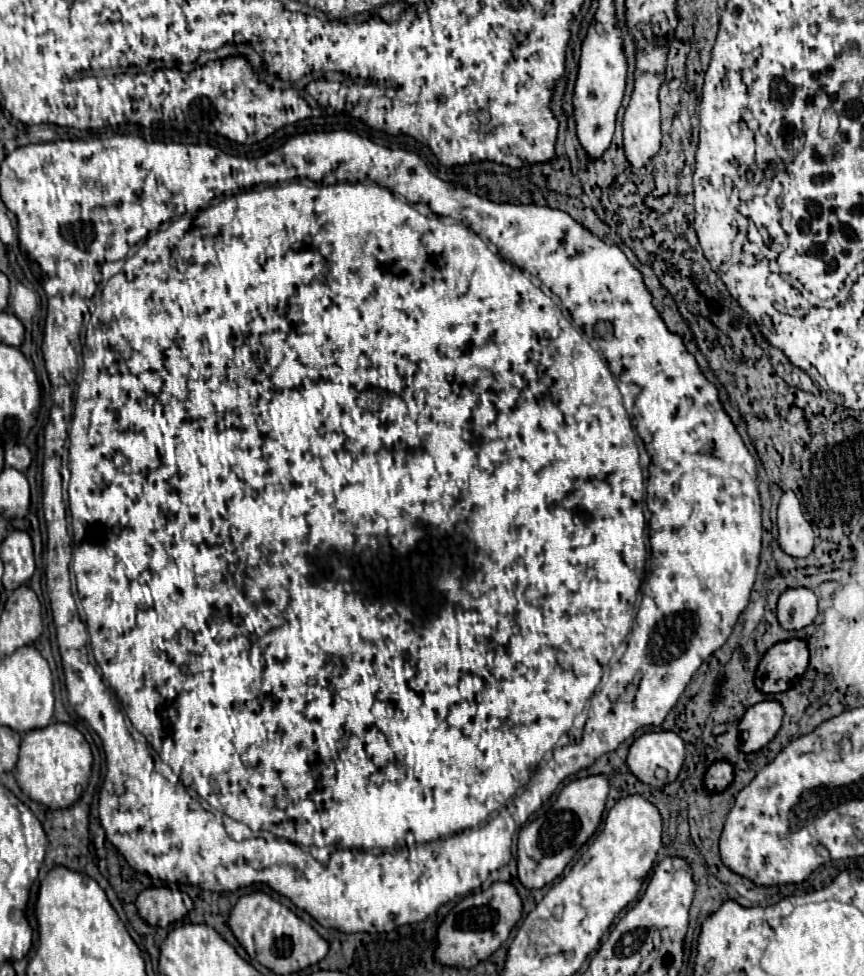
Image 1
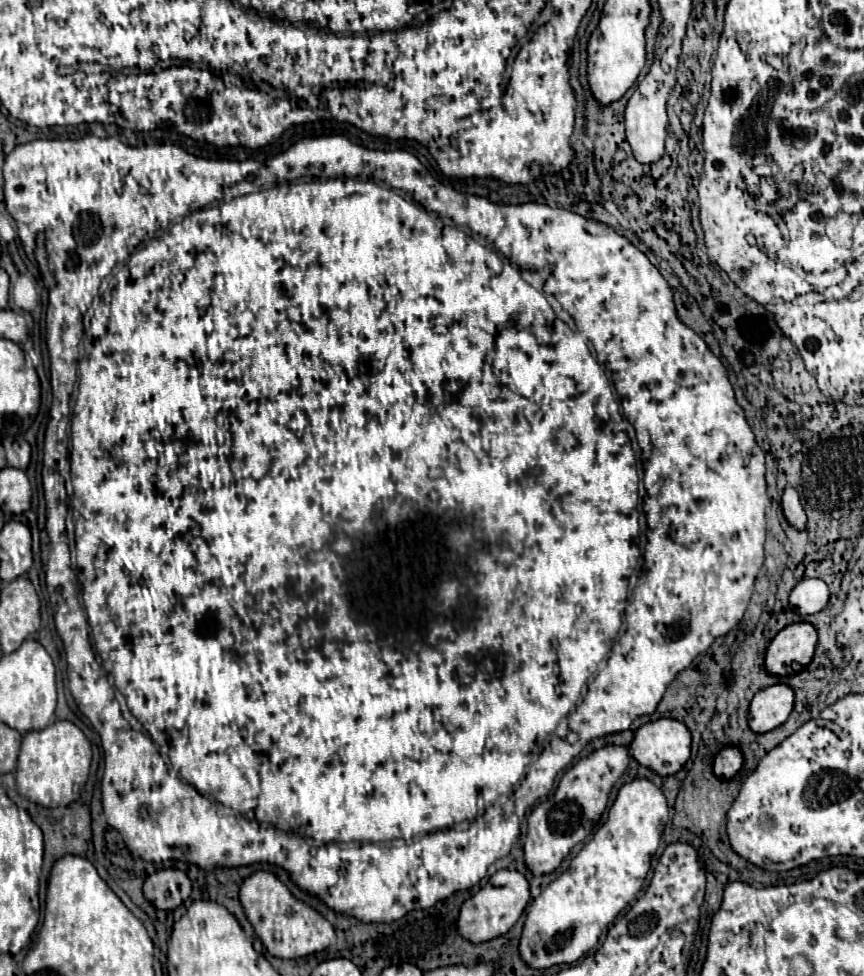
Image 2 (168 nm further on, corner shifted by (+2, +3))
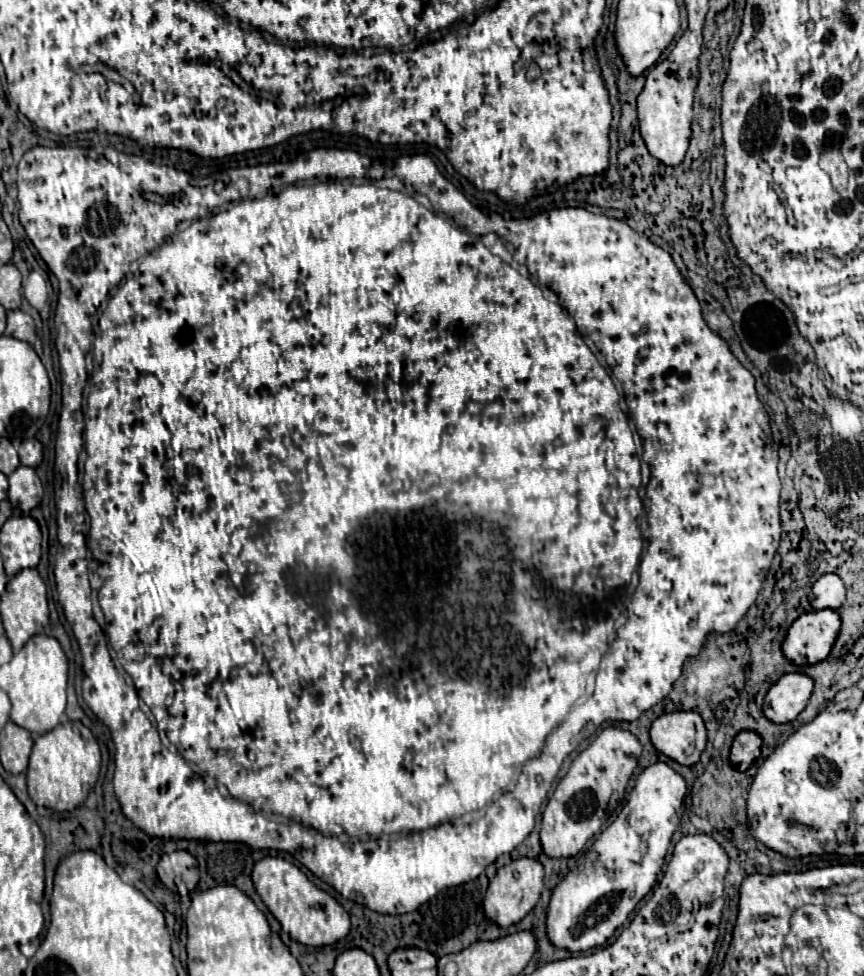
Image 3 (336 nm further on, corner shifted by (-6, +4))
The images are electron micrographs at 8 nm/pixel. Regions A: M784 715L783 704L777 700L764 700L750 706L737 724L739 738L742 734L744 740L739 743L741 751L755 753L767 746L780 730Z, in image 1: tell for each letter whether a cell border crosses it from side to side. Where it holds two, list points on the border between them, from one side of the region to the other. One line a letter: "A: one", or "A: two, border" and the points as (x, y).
A: one

